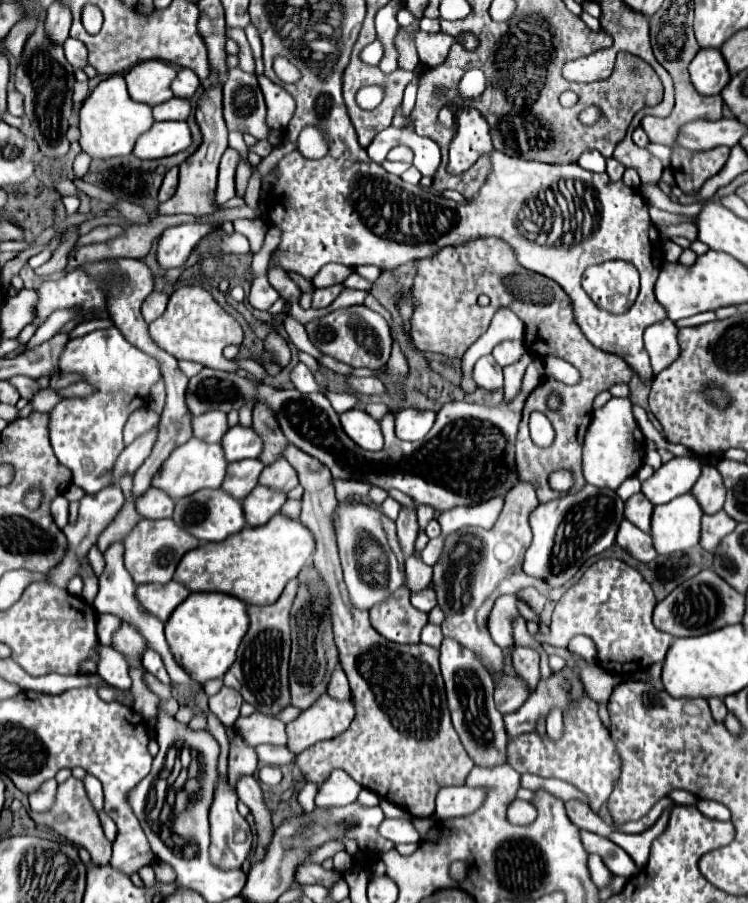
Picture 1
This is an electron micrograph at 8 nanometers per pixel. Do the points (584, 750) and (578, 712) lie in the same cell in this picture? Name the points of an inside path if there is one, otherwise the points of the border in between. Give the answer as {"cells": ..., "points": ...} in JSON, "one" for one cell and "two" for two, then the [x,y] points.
{"cells":"one","points":[[585,741]]}

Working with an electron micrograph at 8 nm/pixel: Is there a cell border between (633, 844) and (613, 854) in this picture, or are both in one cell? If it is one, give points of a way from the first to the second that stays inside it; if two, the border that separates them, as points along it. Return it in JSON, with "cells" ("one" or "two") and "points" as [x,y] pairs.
{"cells":"two","points":[[608,837],[631,856],[632,862],[635,862],[638,870]]}

